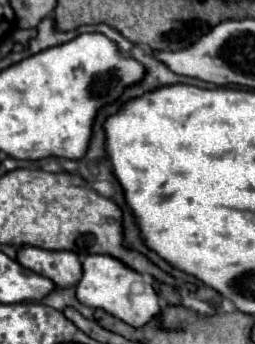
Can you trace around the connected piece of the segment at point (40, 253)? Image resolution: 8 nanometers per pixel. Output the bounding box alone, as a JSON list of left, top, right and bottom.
[18,246,82,288]

